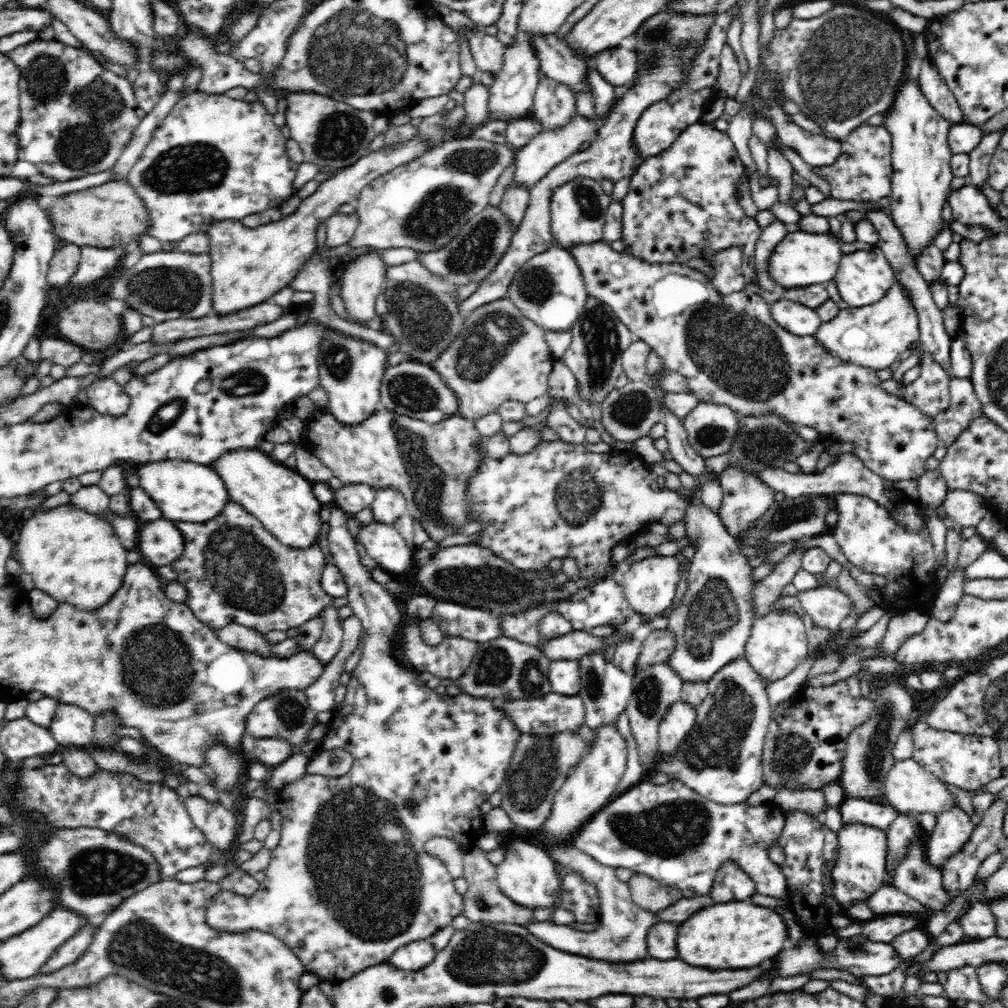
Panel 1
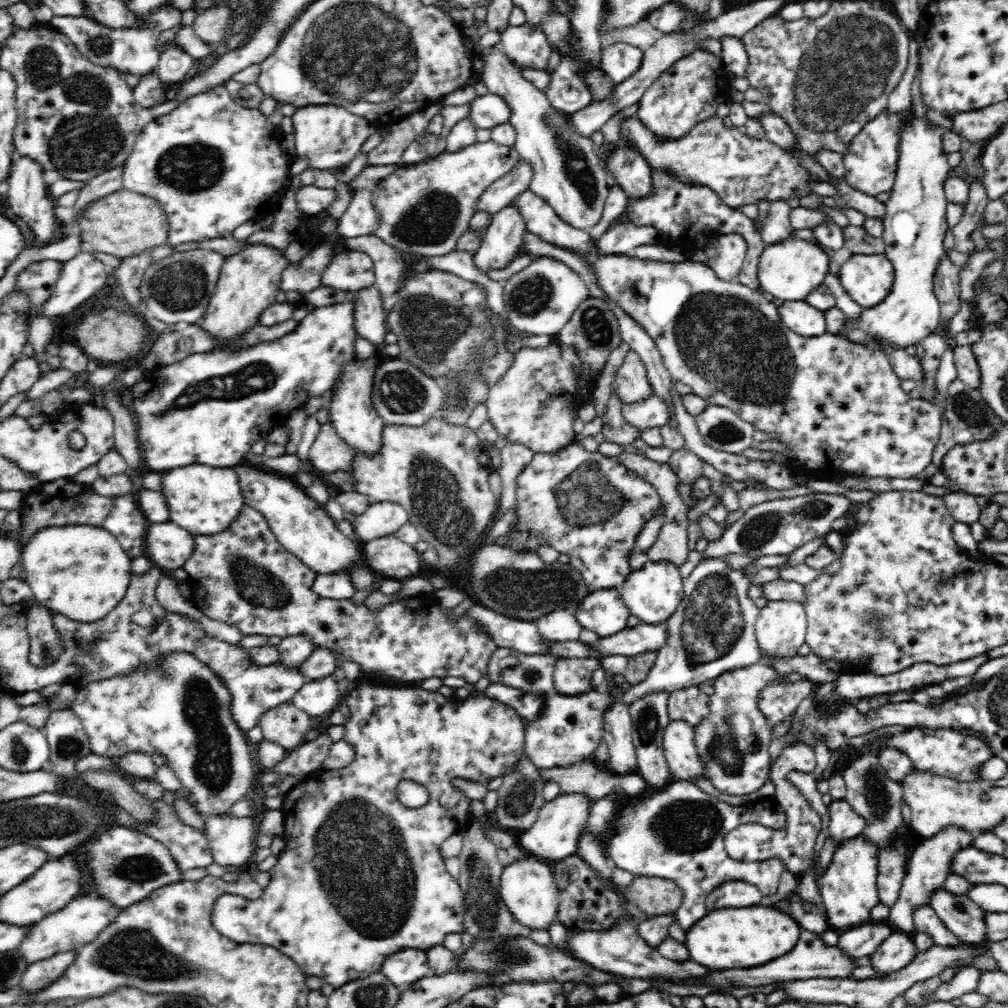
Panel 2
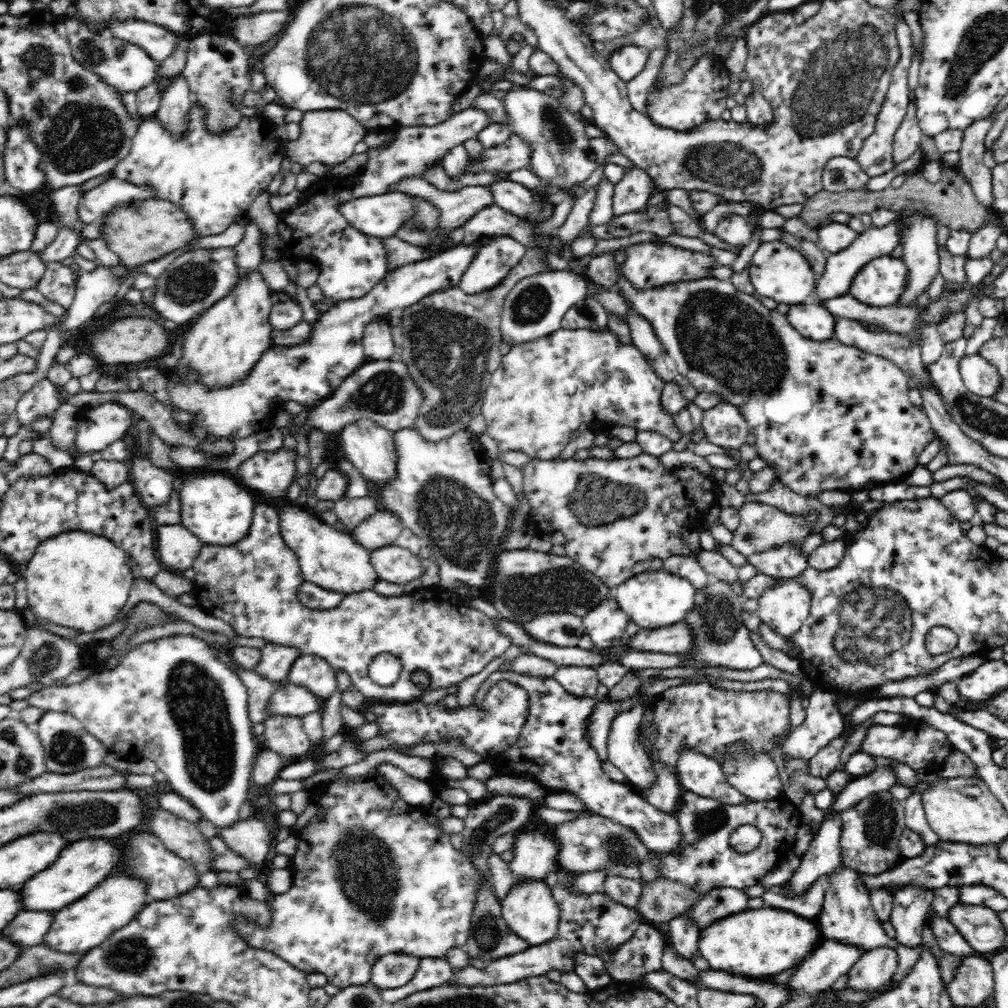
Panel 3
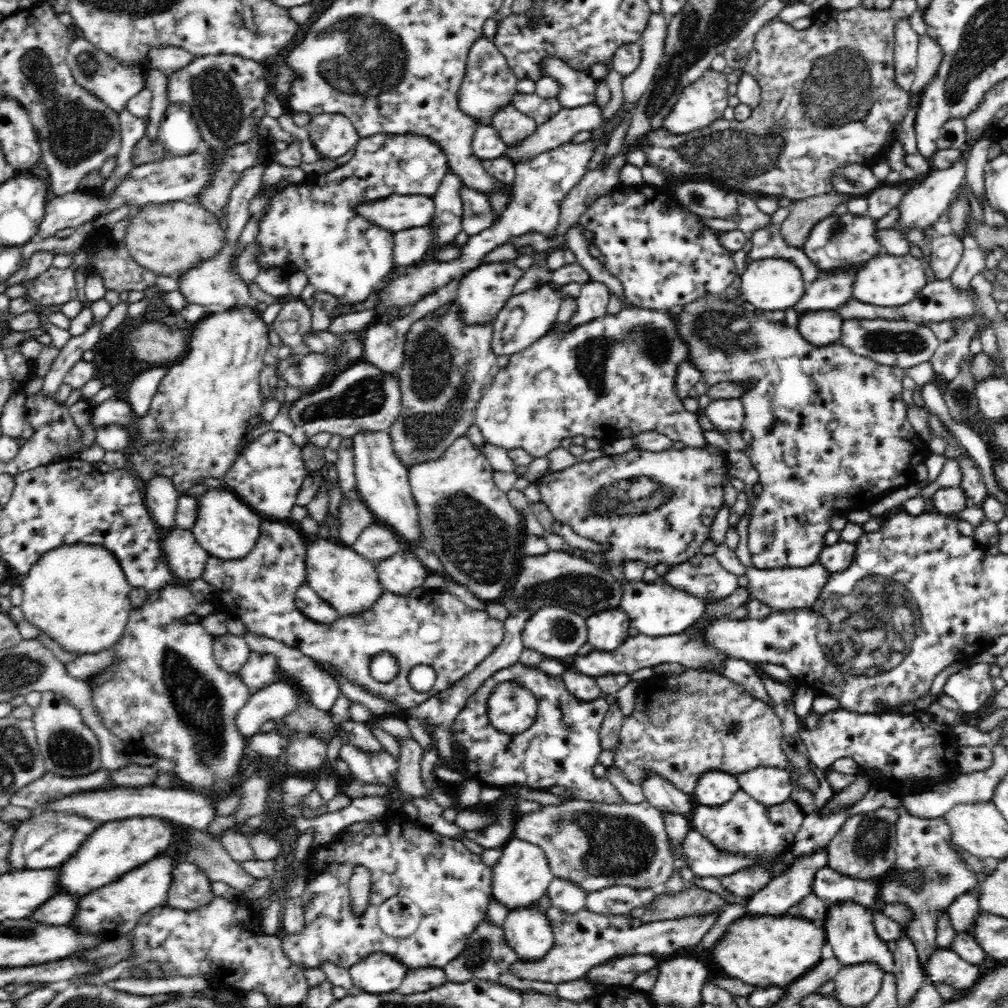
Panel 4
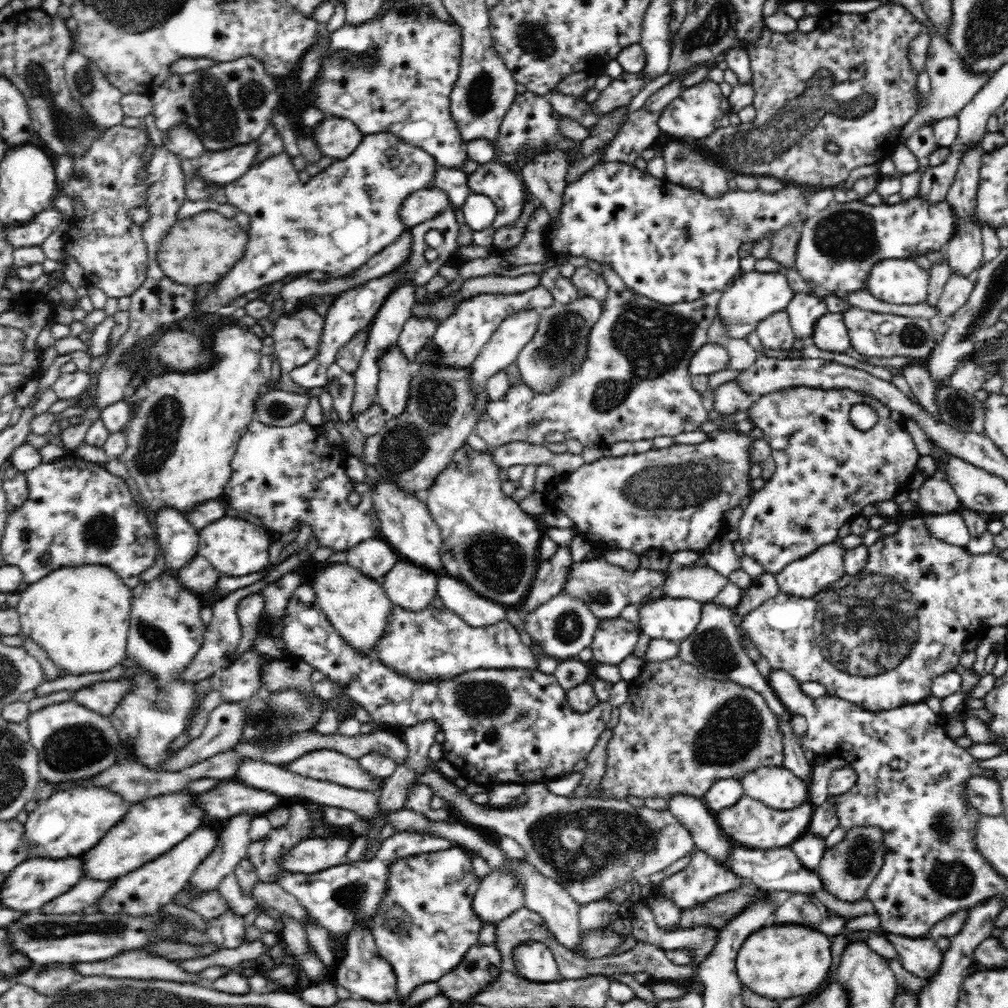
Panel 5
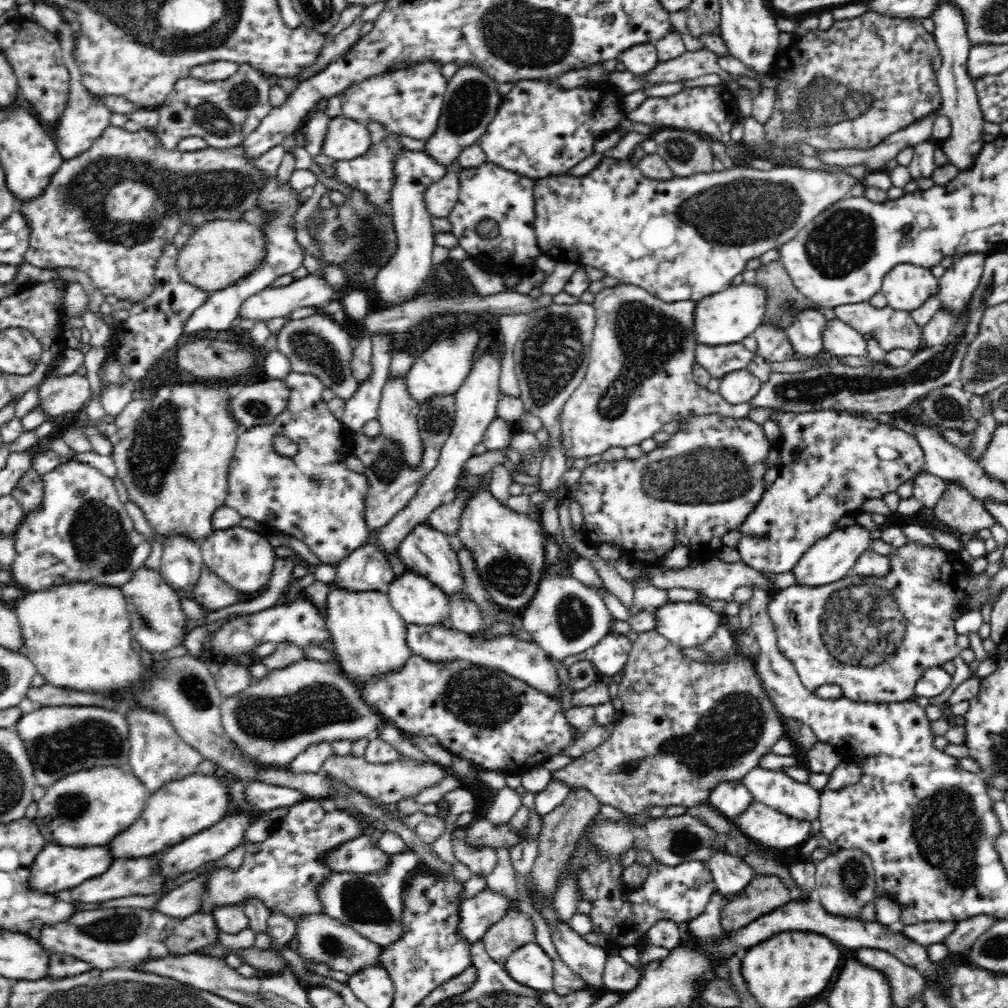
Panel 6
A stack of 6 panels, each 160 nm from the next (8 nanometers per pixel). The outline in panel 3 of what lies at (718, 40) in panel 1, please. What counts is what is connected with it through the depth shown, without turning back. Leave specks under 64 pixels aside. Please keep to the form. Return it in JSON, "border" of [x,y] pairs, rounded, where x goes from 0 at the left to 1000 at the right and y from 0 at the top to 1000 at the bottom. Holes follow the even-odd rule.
{"border":[[[697,55],[677,75],[678,79],[675,82],[659,84],[655,82],[655,77],[652,77],[650,83],[644,88],[640,113],[651,125],[673,131],[685,129],[703,119],[712,119],[715,117],[714,113],[721,108],[724,74],[713,58],[708,55]]]}

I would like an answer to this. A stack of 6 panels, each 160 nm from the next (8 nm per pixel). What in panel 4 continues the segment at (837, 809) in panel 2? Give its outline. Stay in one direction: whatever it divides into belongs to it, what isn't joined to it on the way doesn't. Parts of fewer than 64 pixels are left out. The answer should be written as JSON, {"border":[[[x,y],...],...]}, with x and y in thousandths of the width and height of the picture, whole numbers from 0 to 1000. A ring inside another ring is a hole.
{"border":[[[820,839],[810,843],[810,845],[804,845],[804,847],[792,847],[780,865],[768,870],[759,882],[744,890],[740,897],[741,907],[753,907],[754,909],[756,907],[779,907],[785,899],[807,885],[809,869],[814,861],[823,860],[821,854],[822,843],[820,843]]]}

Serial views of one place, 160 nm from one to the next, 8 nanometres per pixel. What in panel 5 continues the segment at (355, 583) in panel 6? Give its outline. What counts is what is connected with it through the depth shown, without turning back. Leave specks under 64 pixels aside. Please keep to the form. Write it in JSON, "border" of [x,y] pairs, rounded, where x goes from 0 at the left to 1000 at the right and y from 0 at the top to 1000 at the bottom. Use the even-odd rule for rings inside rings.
{"border":[[[377,532],[370,533],[345,545],[344,556],[359,569],[380,577],[387,563],[397,557],[397,552]]]}

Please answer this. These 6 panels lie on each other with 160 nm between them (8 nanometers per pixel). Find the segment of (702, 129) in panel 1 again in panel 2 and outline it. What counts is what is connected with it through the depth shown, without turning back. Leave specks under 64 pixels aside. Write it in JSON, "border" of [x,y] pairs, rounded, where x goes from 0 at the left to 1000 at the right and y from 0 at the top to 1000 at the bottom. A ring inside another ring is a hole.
{"border":[[[647,168],[647,185],[641,194],[624,196],[621,202],[623,218],[636,228],[643,225],[653,230],[653,240],[661,246],[675,246],[680,254],[686,254],[691,248],[698,248],[700,242],[691,242],[694,235],[700,233],[702,241],[712,232],[734,232],[741,240],[740,256],[731,278],[750,288],[757,289],[752,276],[753,256],[757,251],[754,226],[751,220],[743,217],[734,205],[722,204],[703,185],[694,181],[679,181],[665,170]]]}

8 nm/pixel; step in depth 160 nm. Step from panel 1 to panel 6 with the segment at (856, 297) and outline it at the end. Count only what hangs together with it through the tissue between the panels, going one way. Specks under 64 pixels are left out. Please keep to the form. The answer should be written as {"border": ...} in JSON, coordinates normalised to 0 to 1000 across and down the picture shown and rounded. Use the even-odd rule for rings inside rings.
{"border":[[[897,260],[878,272],[873,290],[885,307],[905,311],[932,290],[931,277],[922,266]]]}

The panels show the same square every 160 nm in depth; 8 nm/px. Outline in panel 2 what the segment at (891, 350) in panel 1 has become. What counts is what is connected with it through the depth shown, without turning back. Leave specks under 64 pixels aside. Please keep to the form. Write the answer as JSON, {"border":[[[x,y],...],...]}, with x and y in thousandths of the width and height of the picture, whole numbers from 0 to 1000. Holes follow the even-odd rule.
{"border":[[[901,111],[895,121],[890,169],[886,186],[882,189],[881,199],[878,200],[879,210],[875,218],[876,233],[874,234],[878,242],[877,251],[887,267],[887,278],[883,290],[873,303],[863,307],[857,306],[853,313],[839,315],[837,327],[829,332],[843,340],[861,342],[875,349],[881,344],[898,347],[901,343],[909,343],[932,325],[934,301],[927,292],[926,282],[931,260],[938,253],[937,232],[941,226],[938,221],[938,204],[941,200],[938,191],[938,179],[943,176],[944,169],[939,158],[940,152],[935,143],[937,130],[937,127],[927,123],[919,115],[909,115],[905,111]]]}

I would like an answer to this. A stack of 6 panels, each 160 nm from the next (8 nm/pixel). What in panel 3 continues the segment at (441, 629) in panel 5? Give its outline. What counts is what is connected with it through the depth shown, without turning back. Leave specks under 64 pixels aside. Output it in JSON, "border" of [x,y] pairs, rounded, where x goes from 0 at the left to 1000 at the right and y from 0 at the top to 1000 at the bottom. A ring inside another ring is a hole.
{"border":[[[254,497],[250,521],[244,533],[233,540],[213,542],[202,539],[194,557],[190,560],[194,568],[192,575],[194,597],[198,605],[222,616],[232,624],[234,632],[260,633],[266,638],[288,640],[298,644],[302,650],[313,650],[327,658],[333,666],[343,665],[351,681],[367,695],[407,696],[417,693],[420,686],[410,676],[410,669],[419,666],[427,674],[427,683],[442,683],[460,673],[489,662],[489,655],[498,652],[507,637],[493,627],[490,616],[476,605],[463,599],[451,585],[440,584],[437,580],[415,584],[411,587],[383,591],[367,585],[343,590],[335,601],[327,605],[302,602],[295,587],[304,577],[300,570],[296,553],[282,539],[277,524],[277,513],[273,503]],[[377,649],[389,649],[397,654],[397,671],[387,681],[373,679],[365,669],[365,660]]]}

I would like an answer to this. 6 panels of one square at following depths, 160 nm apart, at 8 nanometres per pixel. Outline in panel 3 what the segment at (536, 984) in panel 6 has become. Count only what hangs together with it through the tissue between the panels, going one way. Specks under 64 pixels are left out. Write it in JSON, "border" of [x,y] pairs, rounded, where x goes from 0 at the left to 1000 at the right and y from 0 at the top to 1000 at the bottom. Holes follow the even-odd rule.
{"border":[[[514,871],[506,879],[504,887],[497,893],[498,909],[504,916],[506,923],[525,938],[532,938],[548,933],[553,928],[556,900],[549,890],[547,881],[540,872],[522,873]]]}

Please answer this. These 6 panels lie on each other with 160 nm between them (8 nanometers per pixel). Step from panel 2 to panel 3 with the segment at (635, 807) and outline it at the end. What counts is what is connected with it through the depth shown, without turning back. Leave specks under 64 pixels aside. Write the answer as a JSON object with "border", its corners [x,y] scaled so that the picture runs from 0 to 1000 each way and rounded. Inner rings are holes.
{"border":[[[677,784],[675,790],[675,800],[668,807],[675,820],[675,835],[673,835],[673,847],[668,845],[651,845],[646,844],[649,858],[653,869],[662,871],[668,874],[673,874],[690,884],[692,893],[699,890],[707,881],[732,881],[741,882],[744,879],[755,877],[757,871],[763,867],[766,862],[778,853],[778,851],[786,844],[788,839],[788,831],[794,819],[794,804],[780,790],[775,790],[768,794],[744,795],[731,799],[716,798],[708,792],[700,792],[695,788],[690,788],[685,784]],[[736,818],[745,818],[755,824],[755,837],[752,847],[742,849],[740,846],[732,846],[724,840],[724,827],[728,825],[728,821]],[[690,895],[681,903],[680,907],[671,909],[664,914],[667,928],[665,938],[669,942],[681,952],[685,952],[692,944],[692,931],[695,922],[691,918],[691,913],[688,912],[688,901]]]}

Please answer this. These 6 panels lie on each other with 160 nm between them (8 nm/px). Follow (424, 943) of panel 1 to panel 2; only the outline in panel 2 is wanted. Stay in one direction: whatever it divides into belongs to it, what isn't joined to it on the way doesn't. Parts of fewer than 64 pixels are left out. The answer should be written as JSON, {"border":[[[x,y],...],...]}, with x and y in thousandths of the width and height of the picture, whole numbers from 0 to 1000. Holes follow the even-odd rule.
{"border":[[[415,940],[399,941],[383,949],[378,965],[393,979],[405,980],[429,965],[424,943]]]}

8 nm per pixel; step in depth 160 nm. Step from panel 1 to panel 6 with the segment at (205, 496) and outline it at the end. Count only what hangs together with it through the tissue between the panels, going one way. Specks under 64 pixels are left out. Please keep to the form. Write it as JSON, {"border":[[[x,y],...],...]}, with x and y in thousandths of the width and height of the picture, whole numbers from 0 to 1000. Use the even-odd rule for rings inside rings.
{"border":[[[238,521],[226,526],[212,525],[205,534],[197,538],[197,542],[202,561],[231,584],[251,591],[264,585],[274,551],[262,529],[240,524]]]}

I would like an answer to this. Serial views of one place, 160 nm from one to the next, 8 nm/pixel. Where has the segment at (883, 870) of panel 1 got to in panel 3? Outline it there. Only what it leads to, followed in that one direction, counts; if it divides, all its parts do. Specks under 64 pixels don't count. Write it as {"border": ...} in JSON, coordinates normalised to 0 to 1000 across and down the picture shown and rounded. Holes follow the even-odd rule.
{"border":[[[836,858],[821,867],[815,903],[809,911],[809,916],[816,932],[826,931],[837,937],[848,937],[858,940],[859,943],[871,938],[891,940],[892,935],[888,931],[881,930],[875,922],[875,915],[870,911],[862,890],[864,885],[854,871],[855,868],[857,868],[855,865]]]}

